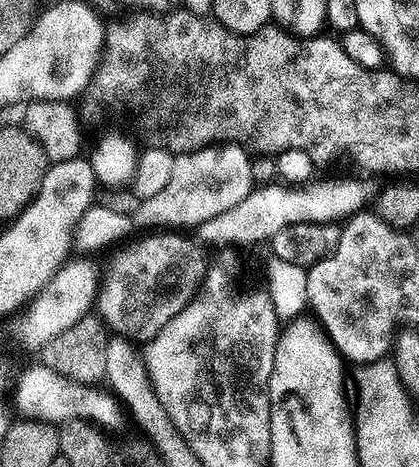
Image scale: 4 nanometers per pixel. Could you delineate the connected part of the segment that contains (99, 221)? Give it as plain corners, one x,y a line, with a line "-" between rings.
234,143
212,145
209,149
199,149
195,153
180,153
173,163
173,179
169,179
169,183
165,183
157,195
142,198
133,216
92,203
75,225
74,248
79,248
83,255
95,255
91,253
98,249
110,250
132,236
130,233
135,229
135,221
141,228
147,229
143,231
183,231
186,225
198,227
213,219
213,215
221,215
221,211
237,207
237,203
251,193
251,160
248,150

